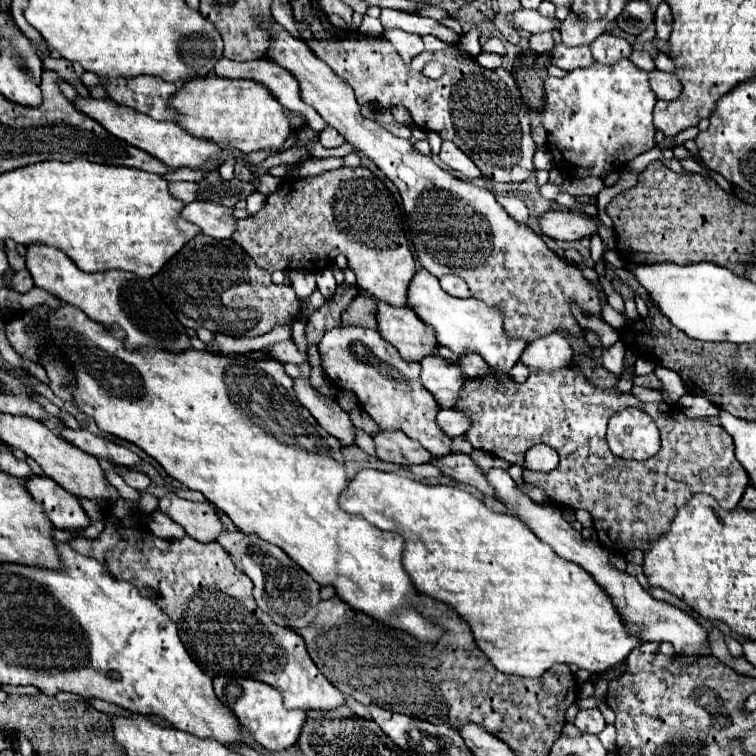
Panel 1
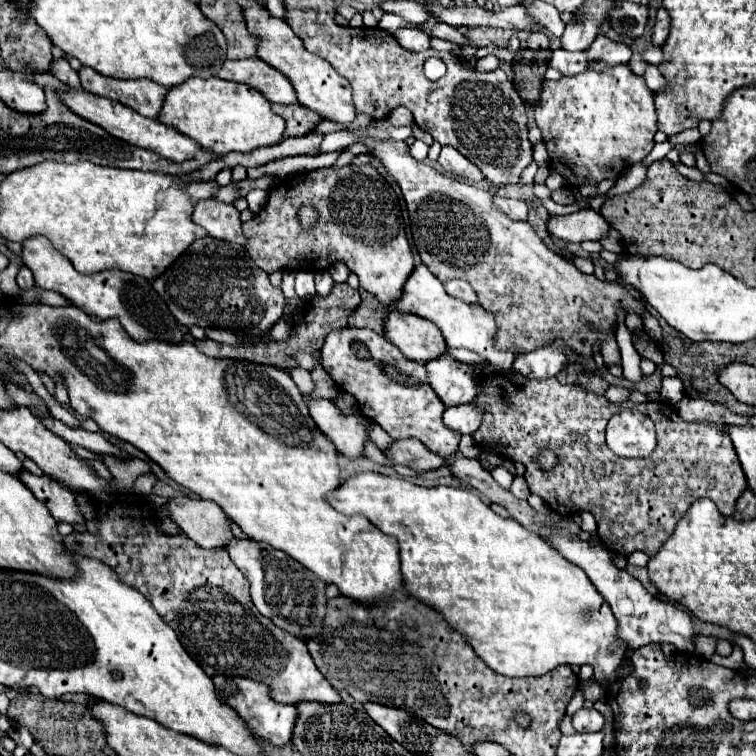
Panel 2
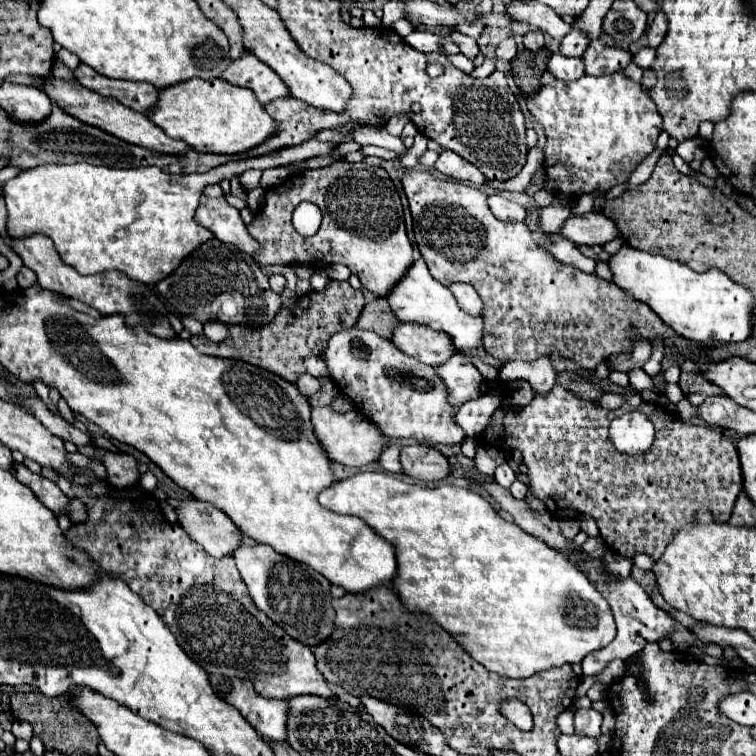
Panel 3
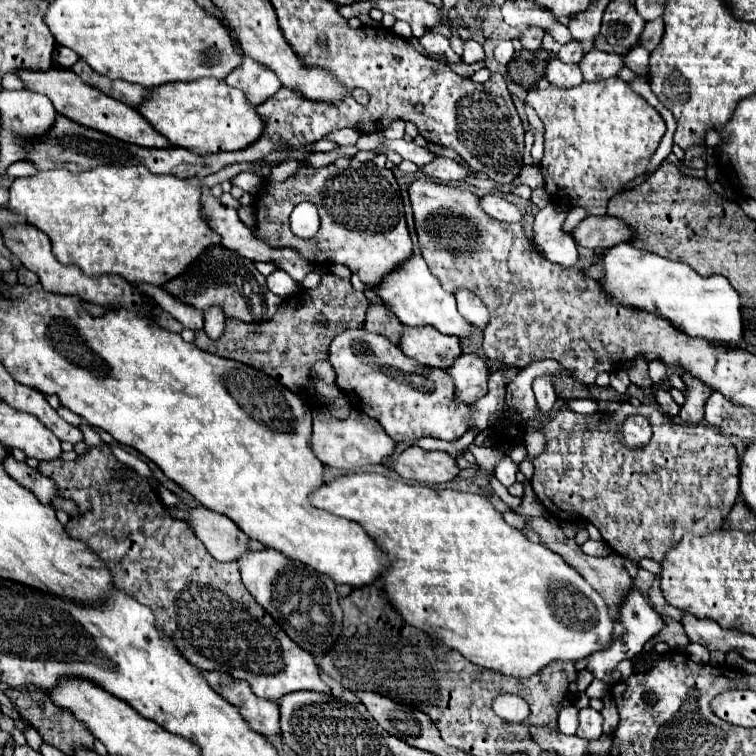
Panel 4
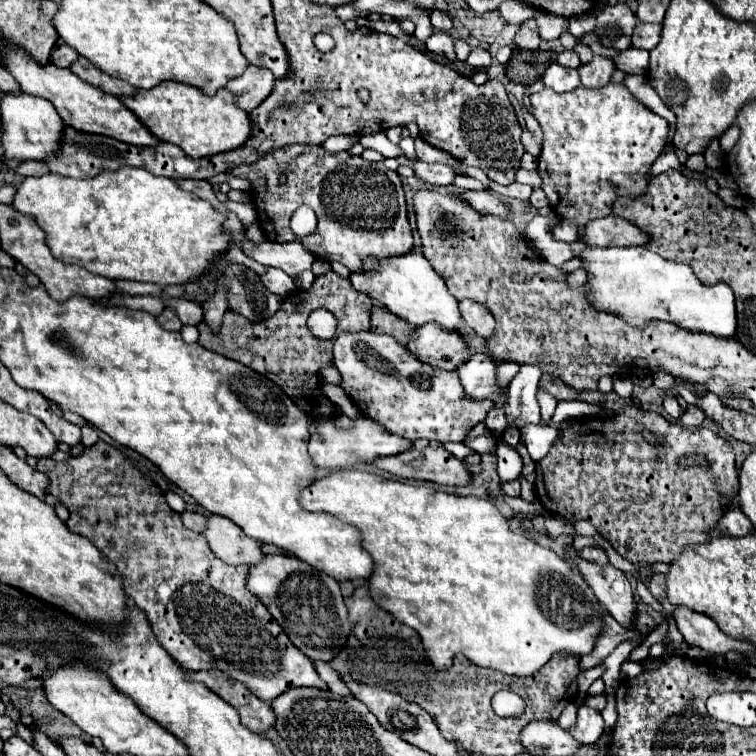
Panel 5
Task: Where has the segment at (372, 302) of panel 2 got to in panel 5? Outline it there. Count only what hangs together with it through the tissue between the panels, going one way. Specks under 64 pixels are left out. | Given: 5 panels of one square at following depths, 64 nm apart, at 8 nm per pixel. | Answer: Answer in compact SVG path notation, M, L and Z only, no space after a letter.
M374 308L372 316L370 316L370 330L376 334L388 334L392 336L398 344L406 344L414 326L410 326L408 322L404 322L402 318L398 318L396 314L388 312L386 308Z

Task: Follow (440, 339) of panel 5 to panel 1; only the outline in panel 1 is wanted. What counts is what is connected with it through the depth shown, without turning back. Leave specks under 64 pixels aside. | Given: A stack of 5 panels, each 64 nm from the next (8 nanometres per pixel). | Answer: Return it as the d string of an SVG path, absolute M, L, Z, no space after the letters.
M376 300L378 332L388 340L404 360L420 362L438 346L434 330L426 326L408 306L396 308Z

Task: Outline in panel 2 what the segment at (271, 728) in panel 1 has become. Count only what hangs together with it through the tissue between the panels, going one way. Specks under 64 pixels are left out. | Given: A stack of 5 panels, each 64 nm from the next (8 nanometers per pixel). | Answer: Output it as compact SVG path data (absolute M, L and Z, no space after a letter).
M214 676L214 686L216 686L216 696L228 704L230 708L234 708L238 712L238 716L246 722L246 726L250 728L250 732L266 742L270 742L272 746L286 746L292 742L292 728L296 722L296 706L288 706L288 704L278 704L272 698L272 692L266 684L260 684L256 680L248 680L248 678L228 678L228 676Z

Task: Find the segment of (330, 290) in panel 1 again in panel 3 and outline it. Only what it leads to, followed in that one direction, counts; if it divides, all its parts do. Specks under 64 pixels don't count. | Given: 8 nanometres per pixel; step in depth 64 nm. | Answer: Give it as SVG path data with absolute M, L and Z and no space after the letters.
M324 270L314 272L312 278L310 278L310 284L312 284L312 288L314 288L316 292L322 292L322 290L328 286L328 282L330 282L330 278L328 278L328 274L326 274Z

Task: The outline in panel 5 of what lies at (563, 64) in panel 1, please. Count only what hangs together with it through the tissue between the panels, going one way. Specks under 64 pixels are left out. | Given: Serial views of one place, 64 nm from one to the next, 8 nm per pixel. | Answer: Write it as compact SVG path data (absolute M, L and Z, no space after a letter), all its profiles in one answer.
M552 62L544 76L542 76L544 84L556 92L570 92L574 88L580 86L580 76L578 76L578 70L572 70L572 68L564 68L556 62Z

